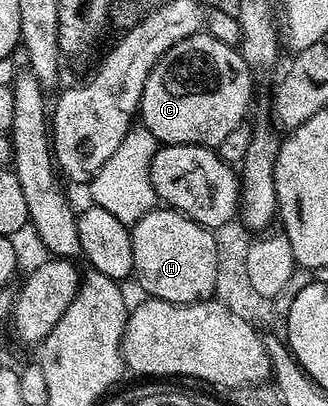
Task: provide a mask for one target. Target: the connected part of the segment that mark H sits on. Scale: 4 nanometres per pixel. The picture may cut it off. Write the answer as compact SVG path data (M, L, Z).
M157 207L147 213L137 225L131 226L132 250L134 251L134 277L140 280L149 298L169 301L175 305L192 305L195 301L209 300L215 291L215 276L218 275L218 252L213 230L194 223L175 209Z

